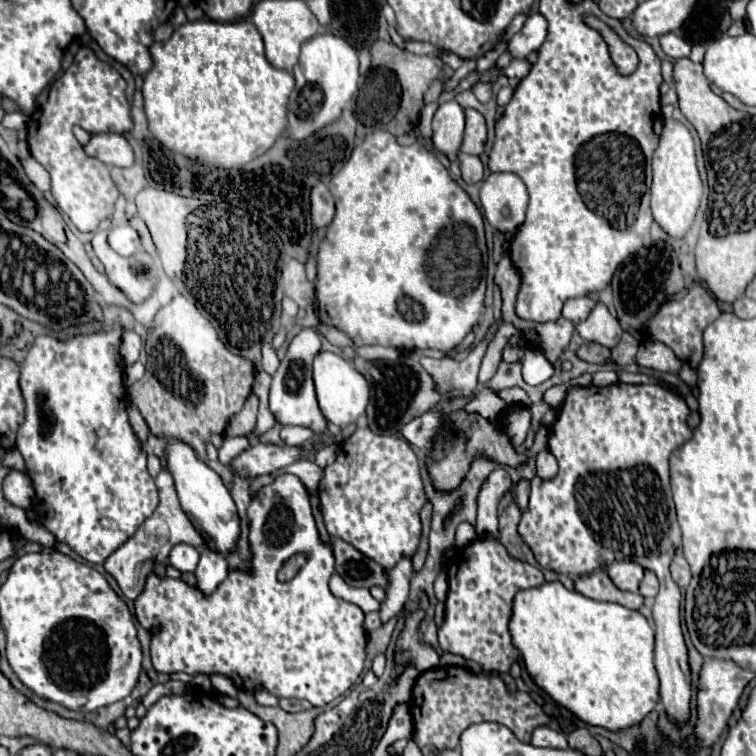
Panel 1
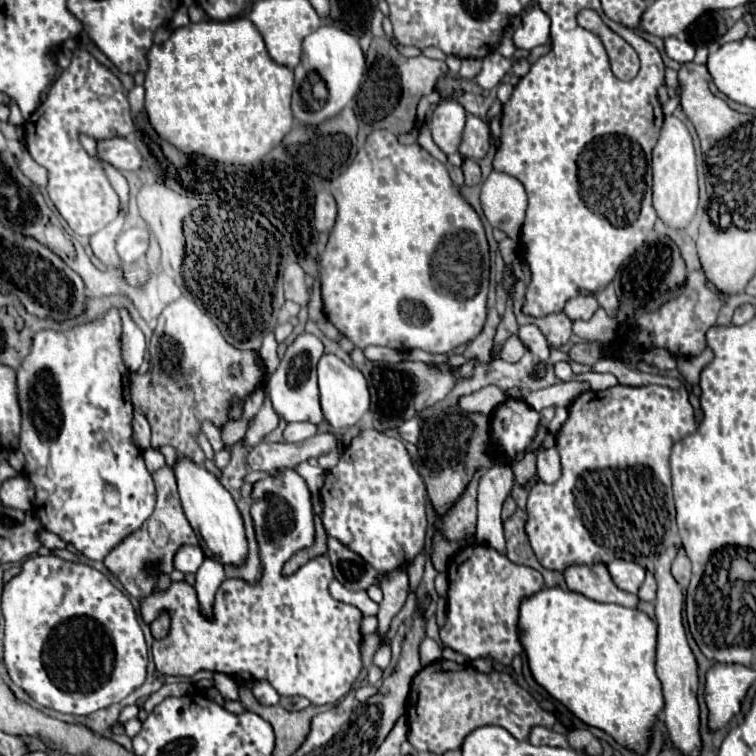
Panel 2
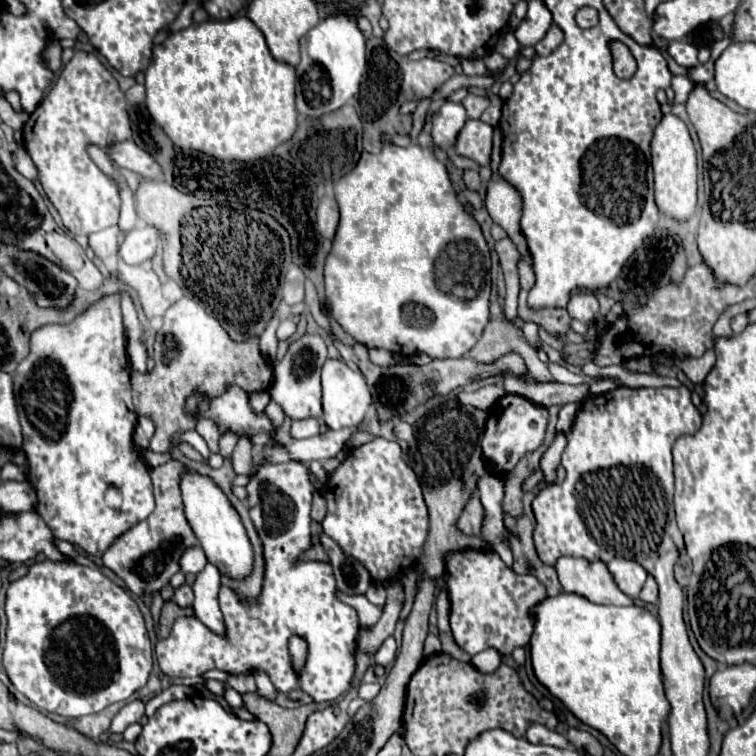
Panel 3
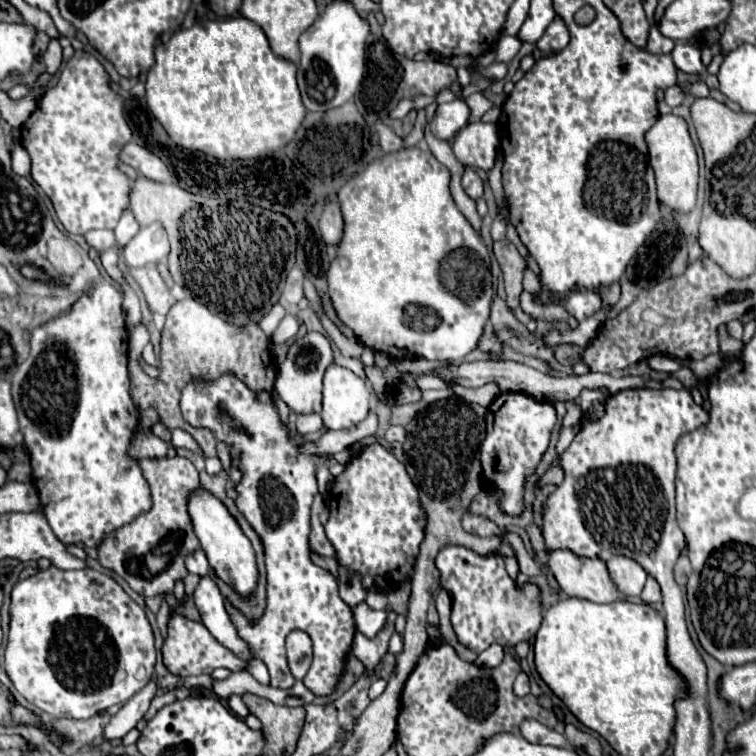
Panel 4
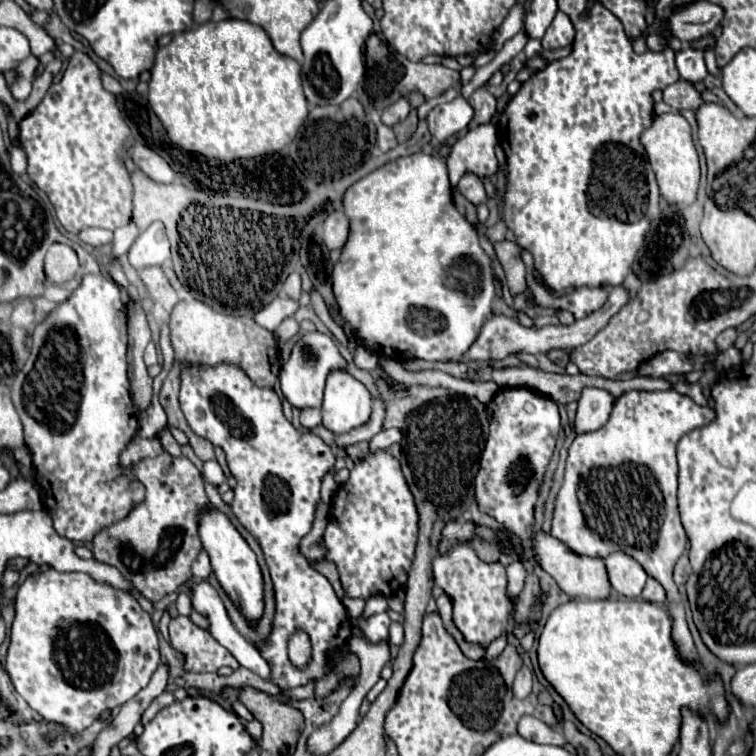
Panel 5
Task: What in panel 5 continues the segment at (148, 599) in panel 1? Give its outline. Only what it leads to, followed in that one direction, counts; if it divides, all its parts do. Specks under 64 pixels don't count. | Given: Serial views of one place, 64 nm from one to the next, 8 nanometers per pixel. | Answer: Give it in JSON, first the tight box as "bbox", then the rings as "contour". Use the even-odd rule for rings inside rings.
{"bbox":[170,364,352,688],"contour":[[[218,364],[218,366],[190,366],[182,372],[182,388],[180,388],[180,408],[186,416],[188,426],[198,434],[208,438],[214,446],[224,448],[228,466],[236,476],[238,484],[234,488],[234,502],[232,510],[236,518],[254,534],[264,550],[266,564],[270,568],[272,584],[274,584],[274,620],[272,630],[262,644],[258,644],[258,652],[270,664],[270,680],[278,688],[294,688],[308,684],[310,680],[320,680],[322,676],[332,672],[330,656],[348,644],[352,636],[352,622],[346,614],[344,604],[336,596],[332,584],[326,576],[322,576],[312,562],[300,552],[300,540],[310,532],[316,512],[316,502],[320,500],[320,480],[326,472],[334,468],[334,454],[332,448],[322,442],[316,434],[298,432],[282,414],[282,402],[270,388],[258,388],[242,368],[232,364]],[[176,616],[170,620],[170,646],[184,656],[186,672],[216,672],[222,666],[238,668],[234,656],[220,646],[212,634],[206,634],[204,628],[196,628],[196,624],[186,616]],[[296,630],[304,630],[312,640],[312,660],[310,668],[298,670],[288,660],[288,638]]]}

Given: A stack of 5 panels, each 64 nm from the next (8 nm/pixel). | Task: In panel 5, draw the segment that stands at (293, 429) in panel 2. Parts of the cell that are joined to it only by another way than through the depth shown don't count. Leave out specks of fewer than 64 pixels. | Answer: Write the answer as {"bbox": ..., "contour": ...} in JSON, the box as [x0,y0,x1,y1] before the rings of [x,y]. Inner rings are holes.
{"bbox":[300,408,322,430],"contour":[[[306,408],[300,412],[300,424],[306,428],[306,430],[314,430],[316,426],[322,424],[322,418],[320,418],[320,410],[318,408]]]}

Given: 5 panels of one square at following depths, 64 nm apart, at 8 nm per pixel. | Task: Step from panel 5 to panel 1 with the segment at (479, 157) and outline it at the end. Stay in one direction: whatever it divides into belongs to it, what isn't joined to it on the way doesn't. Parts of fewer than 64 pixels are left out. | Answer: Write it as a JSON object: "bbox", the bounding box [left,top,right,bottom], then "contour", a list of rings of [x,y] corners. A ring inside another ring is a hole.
{"bbox":[460,108,486,156],"contour":[[[466,108],[466,132],[460,150],[466,154],[480,156],[484,152],[484,144],[486,144],[486,120],[478,110]]]}

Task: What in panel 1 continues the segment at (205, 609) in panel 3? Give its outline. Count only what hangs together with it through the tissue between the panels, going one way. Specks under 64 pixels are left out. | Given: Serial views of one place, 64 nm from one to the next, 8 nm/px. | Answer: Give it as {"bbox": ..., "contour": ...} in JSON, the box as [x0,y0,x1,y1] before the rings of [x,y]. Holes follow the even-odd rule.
{"bbox":[194,548,228,594],"contour":[[[202,548],[200,550],[200,562],[198,562],[194,576],[198,580],[198,588],[204,594],[214,592],[214,588],[228,576],[226,554],[212,550],[212,548]]]}

